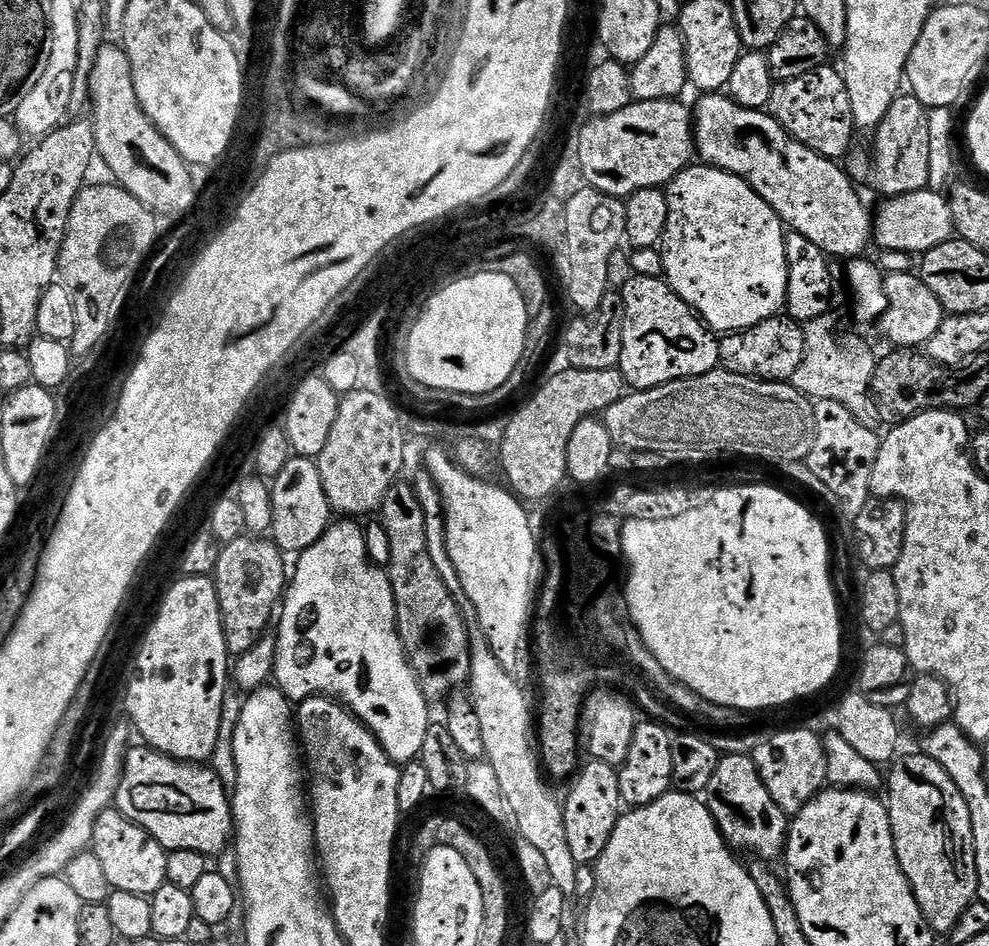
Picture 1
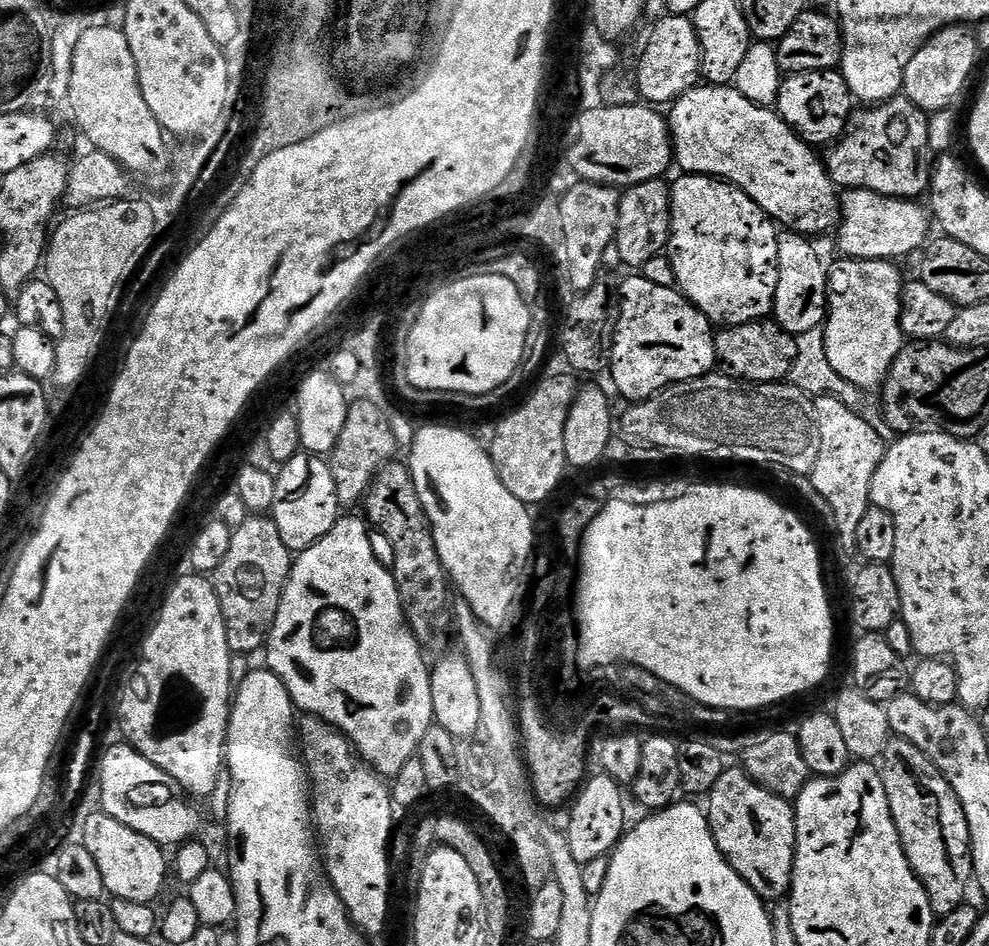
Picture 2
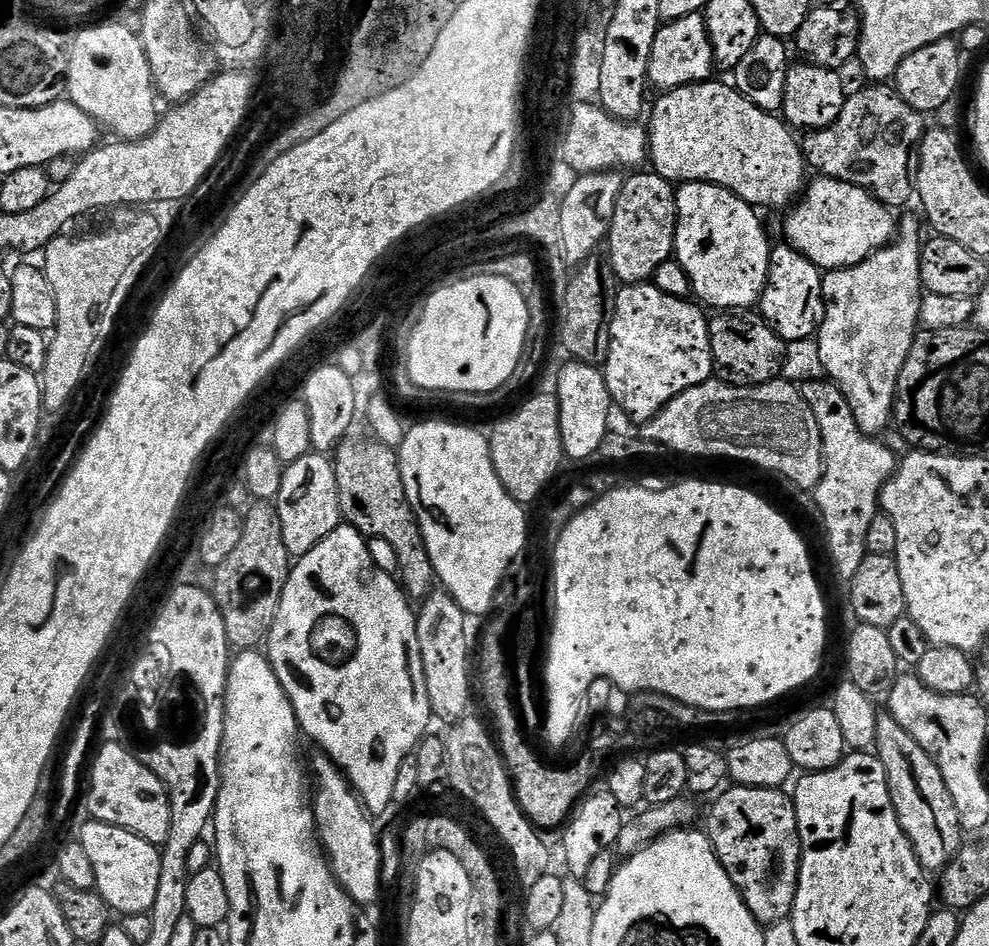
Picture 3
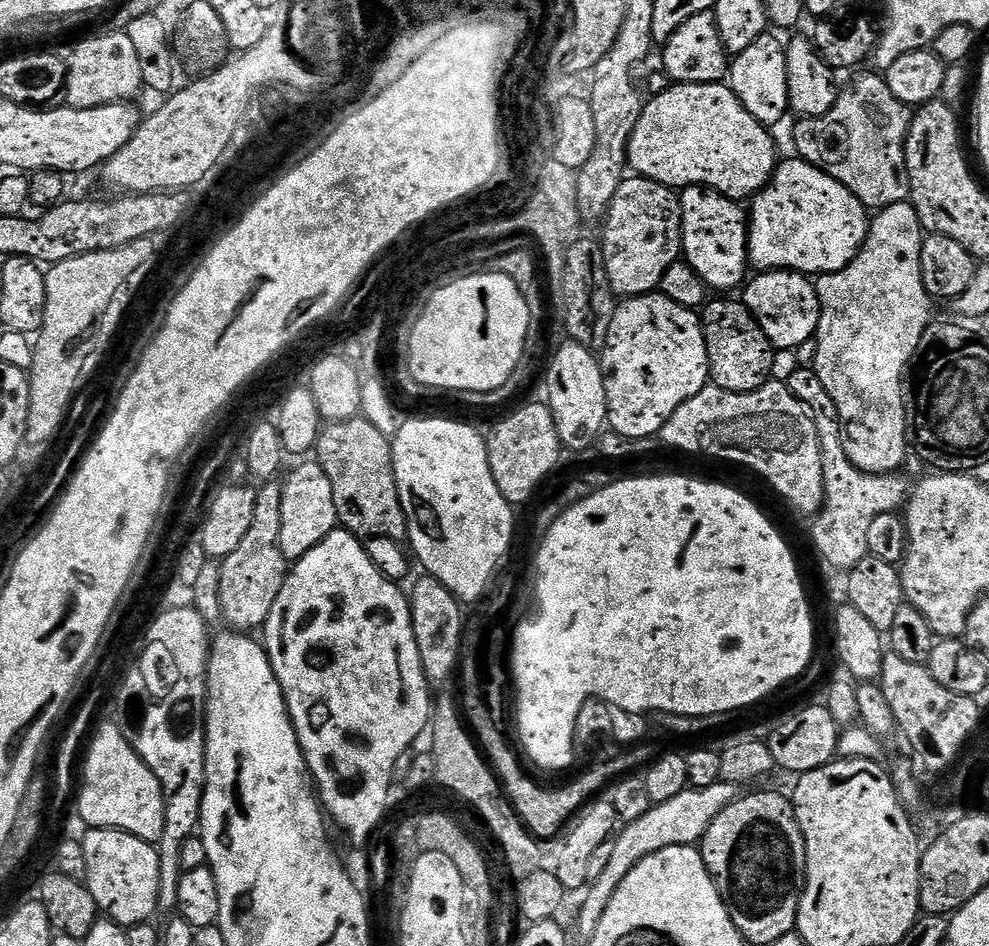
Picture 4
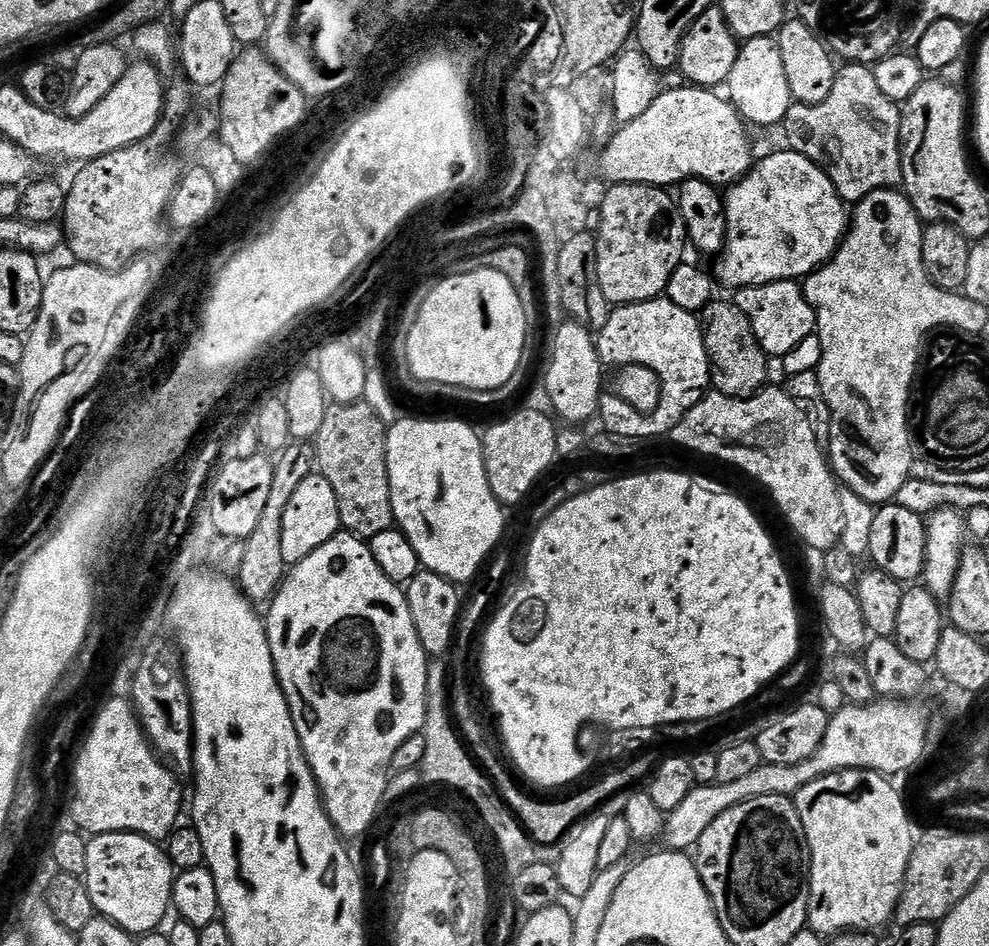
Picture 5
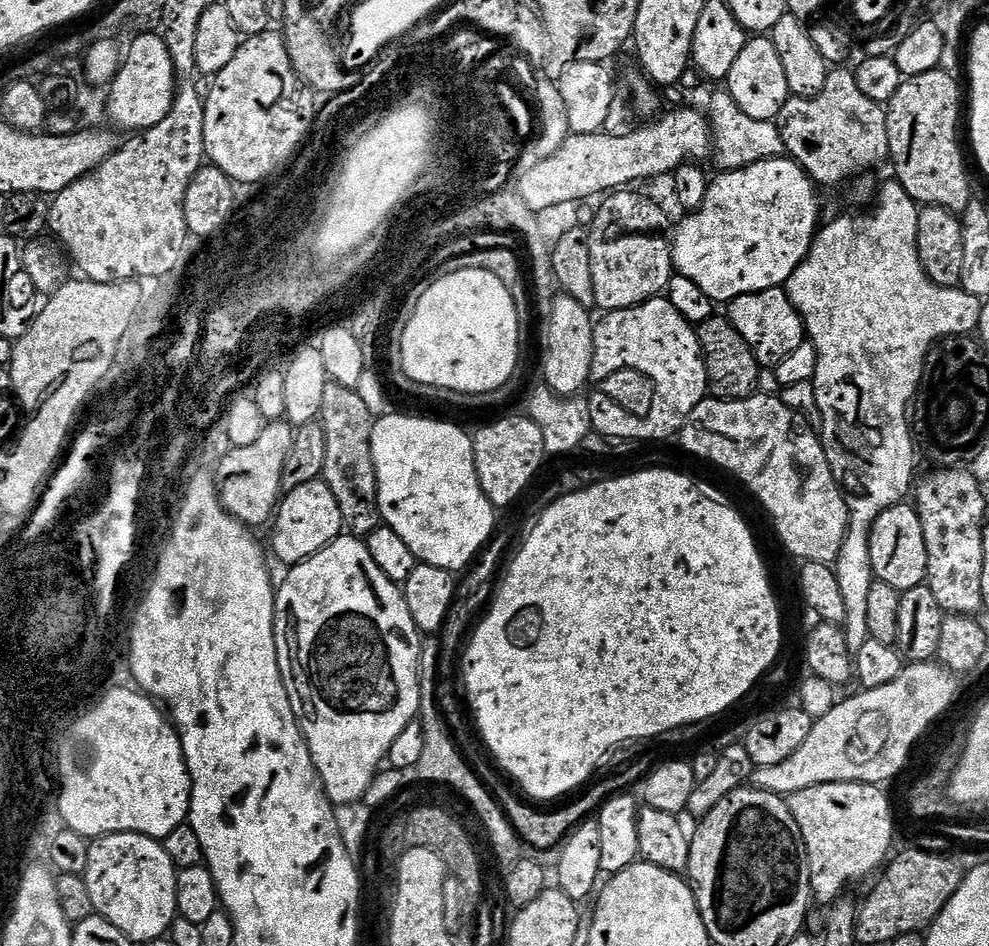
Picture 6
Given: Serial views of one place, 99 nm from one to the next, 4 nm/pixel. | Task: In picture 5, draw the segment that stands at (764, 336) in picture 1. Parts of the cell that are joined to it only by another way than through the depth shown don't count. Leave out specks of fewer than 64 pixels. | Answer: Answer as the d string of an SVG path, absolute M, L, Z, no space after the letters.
M713 298L705 306L699 321L700 329L704 331L711 387L735 400L745 400L765 391L769 357L762 350L758 338L754 338L754 326L750 326L750 318L738 310L736 303L731 299Z

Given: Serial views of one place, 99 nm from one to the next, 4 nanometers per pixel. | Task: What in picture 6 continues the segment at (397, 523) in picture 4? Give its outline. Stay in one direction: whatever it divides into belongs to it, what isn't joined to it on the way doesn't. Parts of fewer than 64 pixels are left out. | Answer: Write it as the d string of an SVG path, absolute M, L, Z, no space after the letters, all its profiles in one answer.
M328 381L318 417L326 430L326 466L322 479L338 501L345 529L357 538L366 538L382 524L378 510L378 474L374 470L372 453L374 419L357 389Z

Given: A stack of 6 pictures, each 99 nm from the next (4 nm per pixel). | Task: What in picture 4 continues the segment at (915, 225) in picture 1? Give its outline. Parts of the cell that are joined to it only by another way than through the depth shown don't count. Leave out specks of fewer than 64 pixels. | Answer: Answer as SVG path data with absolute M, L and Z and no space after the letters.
M799 158L781 159L768 185L752 197L750 207L748 262L760 272L775 272L778 268L784 268L787 272L803 272L809 278L819 278L846 267L868 237L869 209L858 198L854 198L854 194L850 194L842 182L830 178L830 174Z

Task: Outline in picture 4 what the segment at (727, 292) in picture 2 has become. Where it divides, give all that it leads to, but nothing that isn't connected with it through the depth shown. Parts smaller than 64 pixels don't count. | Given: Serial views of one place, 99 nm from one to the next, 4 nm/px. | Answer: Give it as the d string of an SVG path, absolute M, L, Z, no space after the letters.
M693 186L679 193L682 210L683 259L708 285L709 289L736 288L745 283L750 272L748 262L749 217L737 201L713 188Z

